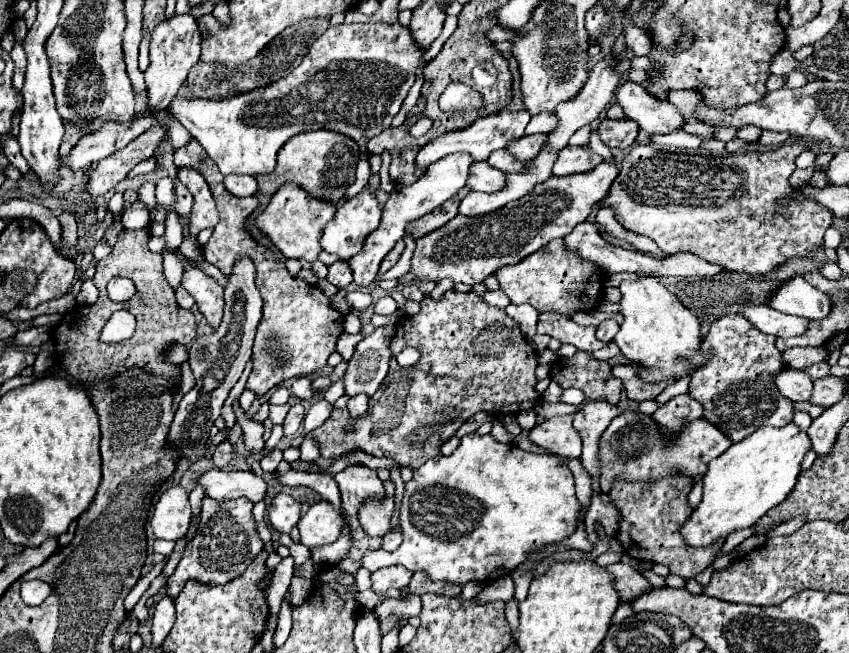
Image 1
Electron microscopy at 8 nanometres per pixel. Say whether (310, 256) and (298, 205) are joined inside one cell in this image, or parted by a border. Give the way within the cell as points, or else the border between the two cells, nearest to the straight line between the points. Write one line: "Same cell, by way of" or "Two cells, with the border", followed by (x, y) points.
Same cell, by way of (310, 230)

